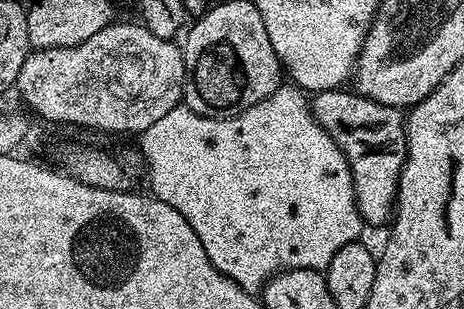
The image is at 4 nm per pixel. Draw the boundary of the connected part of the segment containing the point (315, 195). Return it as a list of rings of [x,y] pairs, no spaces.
[[[282,82],[281,86],[275,89],[275,93],[271,93],[271,97],[263,97],[263,101],[259,101],[259,105],[251,105],[251,109],[226,119],[203,117],[192,111],[190,107],[178,105],[175,109],[171,109],[171,113],[166,113],[162,119],[155,121],[155,125],[151,125],[151,129],[140,132],[139,139],[141,139],[141,155],[145,158],[146,169],[149,170],[149,183],[153,186],[151,188],[153,198],[163,201],[167,205],[171,205],[171,209],[179,209],[179,213],[183,213],[183,221],[187,221],[187,225],[191,225],[191,229],[195,229],[195,237],[199,237],[199,242],[203,244],[203,249],[207,252],[211,265],[215,265],[215,269],[222,271],[228,279],[235,280],[244,291],[256,292],[256,287],[257,290],[262,288],[269,278],[286,269],[289,271],[311,269],[324,272],[331,257],[343,245],[356,243],[362,238],[363,220],[357,211],[357,196],[353,193],[353,175],[349,172],[349,163],[346,162],[345,155],[338,149],[337,142],[317,124],[306,92],[292,82]]]

